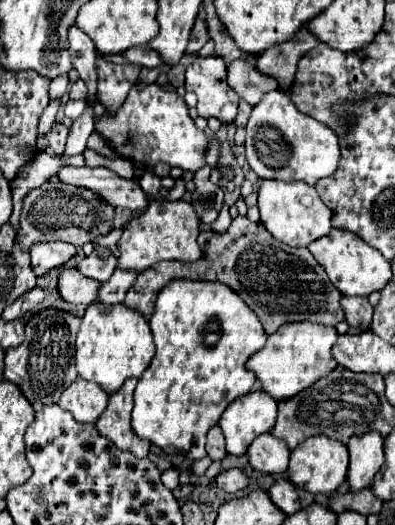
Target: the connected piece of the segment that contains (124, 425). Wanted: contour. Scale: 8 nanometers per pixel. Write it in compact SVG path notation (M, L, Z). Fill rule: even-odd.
M130 377L124 381L120 391L110 395L108 407L96 421L96 429L100 435L108 437L116 447L132 451L138 457L146 457L150 443L146 439L140 439L132 431L132 401L134 401L134 389L138 379Z

